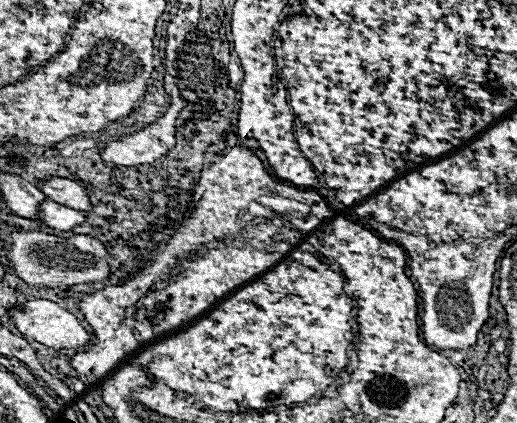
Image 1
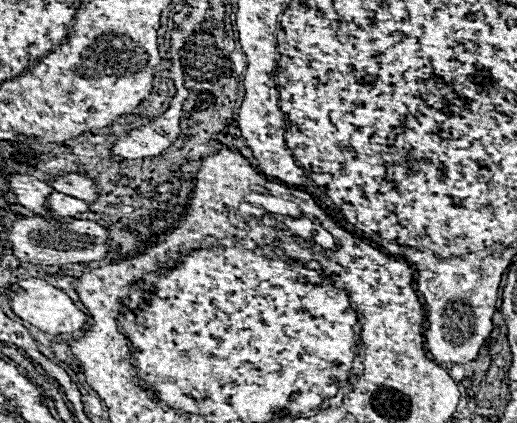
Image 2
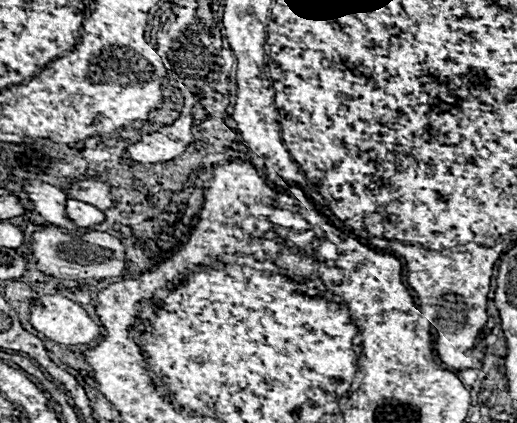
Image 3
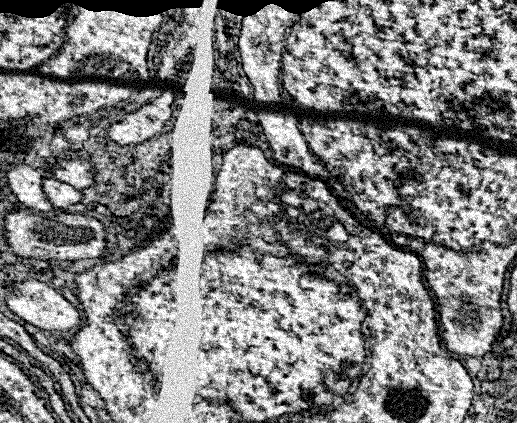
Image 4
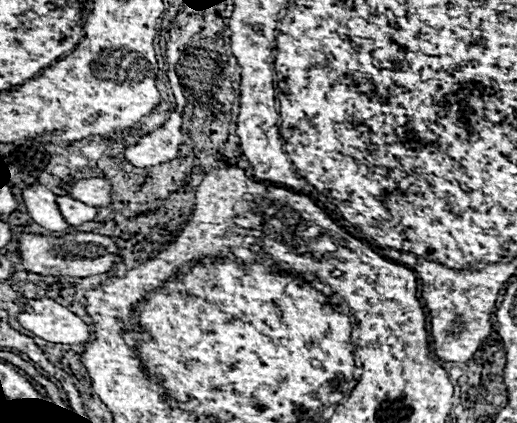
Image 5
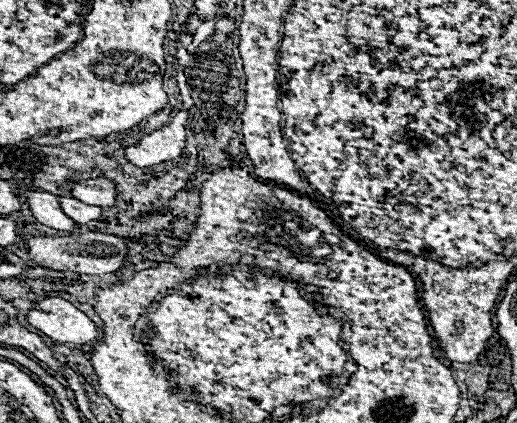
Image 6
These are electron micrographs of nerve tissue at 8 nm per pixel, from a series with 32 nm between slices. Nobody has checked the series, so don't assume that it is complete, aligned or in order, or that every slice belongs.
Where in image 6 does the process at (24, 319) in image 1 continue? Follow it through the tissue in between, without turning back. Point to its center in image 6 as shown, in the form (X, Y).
(55, 317)

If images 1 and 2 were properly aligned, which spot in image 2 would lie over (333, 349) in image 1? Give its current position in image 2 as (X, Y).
(340, 360)

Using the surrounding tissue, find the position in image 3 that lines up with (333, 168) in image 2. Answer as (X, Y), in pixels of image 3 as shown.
(327, 163)

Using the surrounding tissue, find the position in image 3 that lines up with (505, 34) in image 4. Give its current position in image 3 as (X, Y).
(489, 18)

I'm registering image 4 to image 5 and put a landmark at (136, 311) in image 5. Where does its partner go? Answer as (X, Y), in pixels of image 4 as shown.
(133, 299)

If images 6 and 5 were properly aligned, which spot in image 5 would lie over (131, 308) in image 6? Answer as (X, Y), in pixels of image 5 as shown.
(123, 310)

